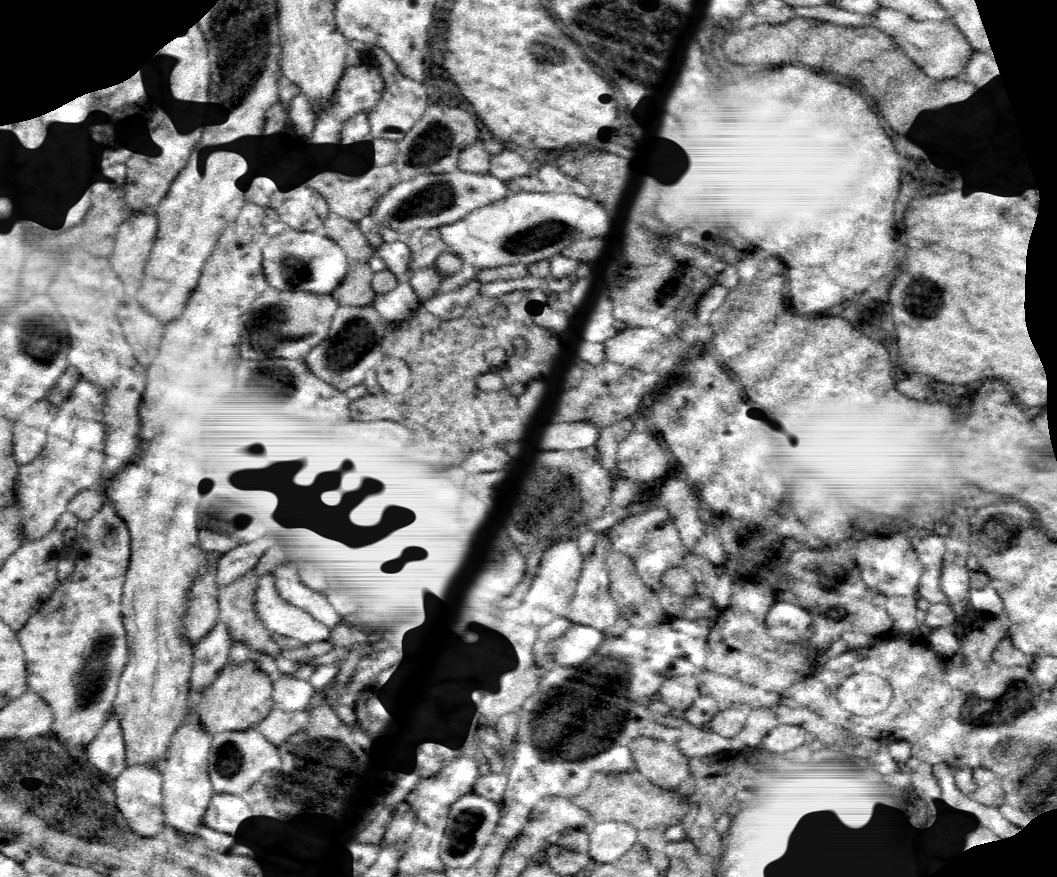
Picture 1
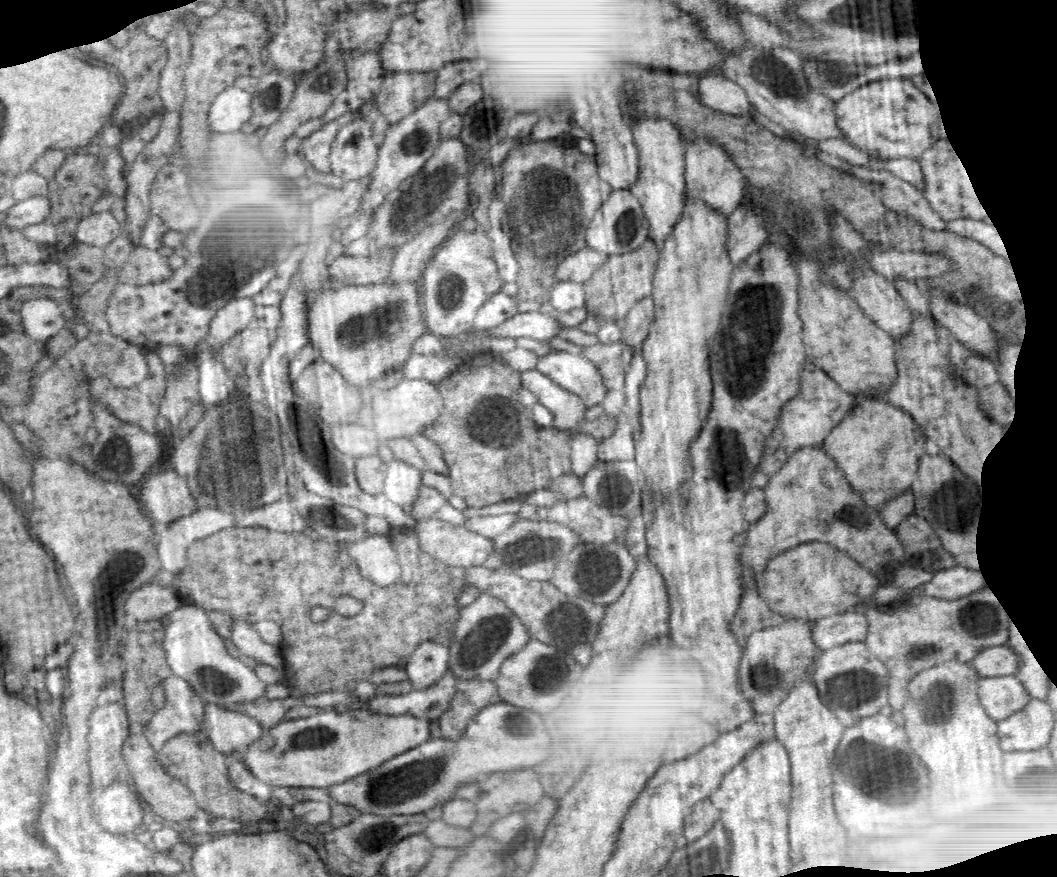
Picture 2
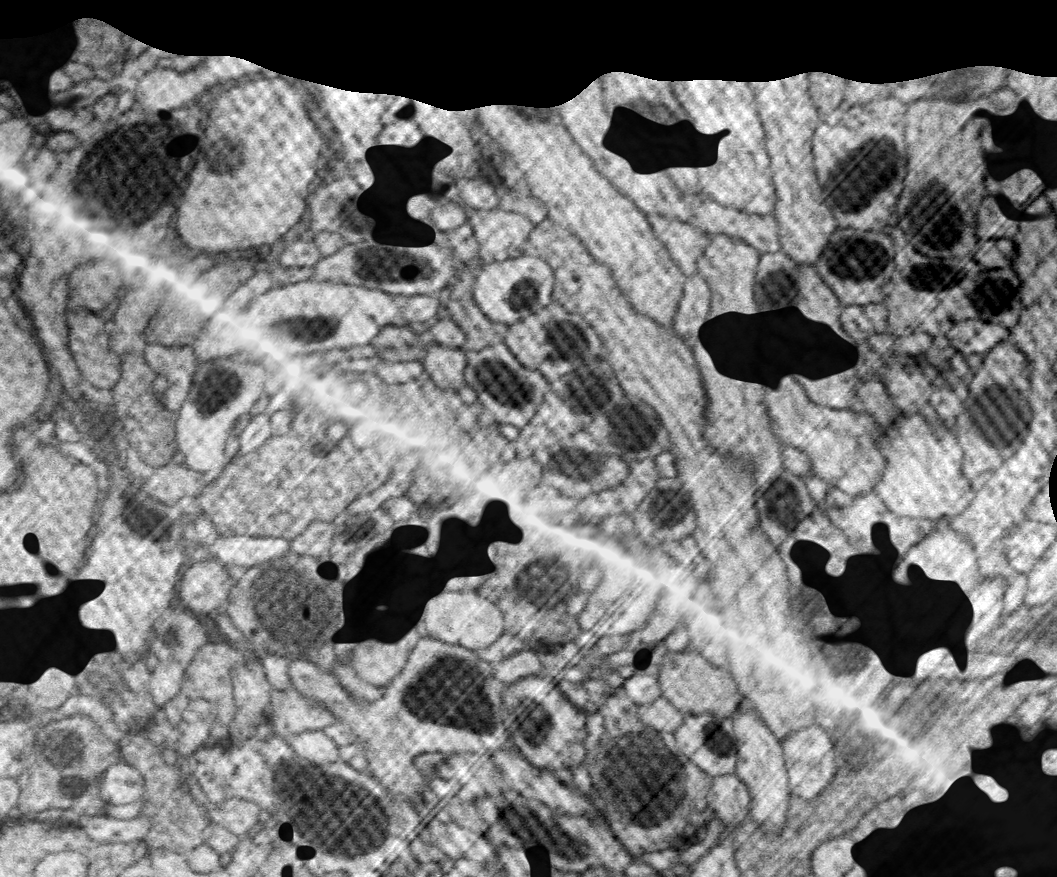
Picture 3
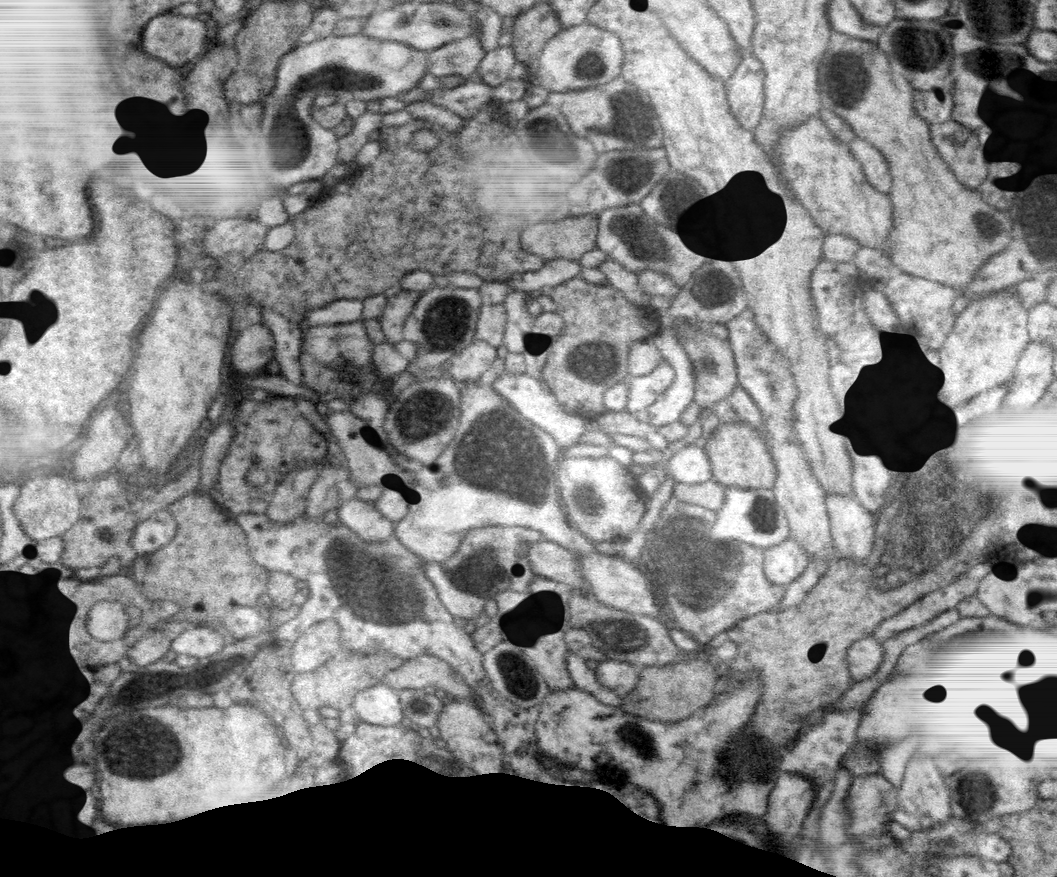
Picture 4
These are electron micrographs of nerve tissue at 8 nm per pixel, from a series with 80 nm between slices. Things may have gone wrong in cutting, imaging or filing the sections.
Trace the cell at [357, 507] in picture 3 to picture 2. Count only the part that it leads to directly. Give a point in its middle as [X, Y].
[376, 559]

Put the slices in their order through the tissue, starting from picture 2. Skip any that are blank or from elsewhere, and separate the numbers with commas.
2, 3, 1, 4

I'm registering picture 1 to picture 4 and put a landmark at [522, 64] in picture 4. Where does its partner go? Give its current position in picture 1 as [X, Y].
[362, 258]

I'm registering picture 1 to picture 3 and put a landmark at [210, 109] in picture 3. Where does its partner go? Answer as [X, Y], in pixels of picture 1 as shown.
[549, 1]

